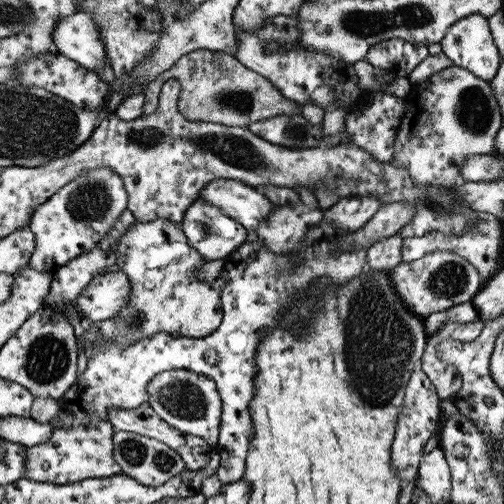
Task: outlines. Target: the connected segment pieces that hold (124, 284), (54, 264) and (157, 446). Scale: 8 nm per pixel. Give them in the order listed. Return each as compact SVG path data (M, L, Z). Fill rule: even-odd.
M122 271L96 275L76 300L78 313L91 323L114 316L126 307L130 297L130 279Z
M106 167L87 170L35 208L27 226L35 234L35 249L28 266L50 272L92 250L127 207L127 190L120 175Z
M115 431L113 441L115 444L113 457L121 467L121 472L144 486L160 486L186 469L183 458L173 448L159 440L134 432Z

